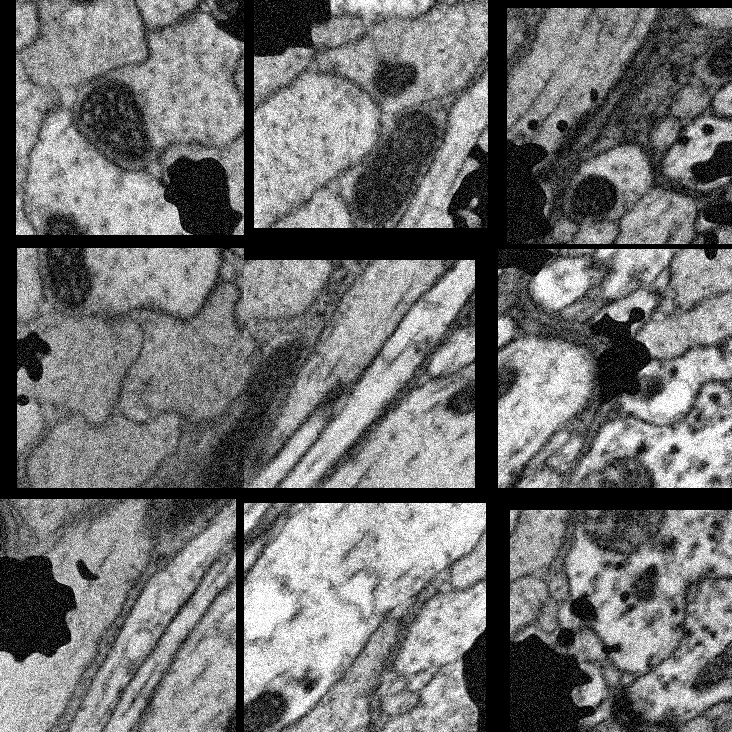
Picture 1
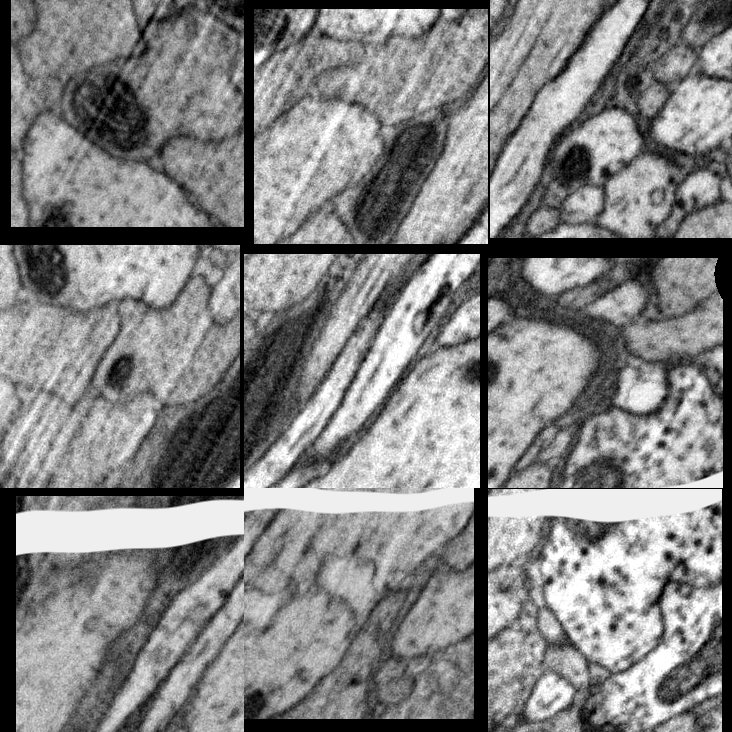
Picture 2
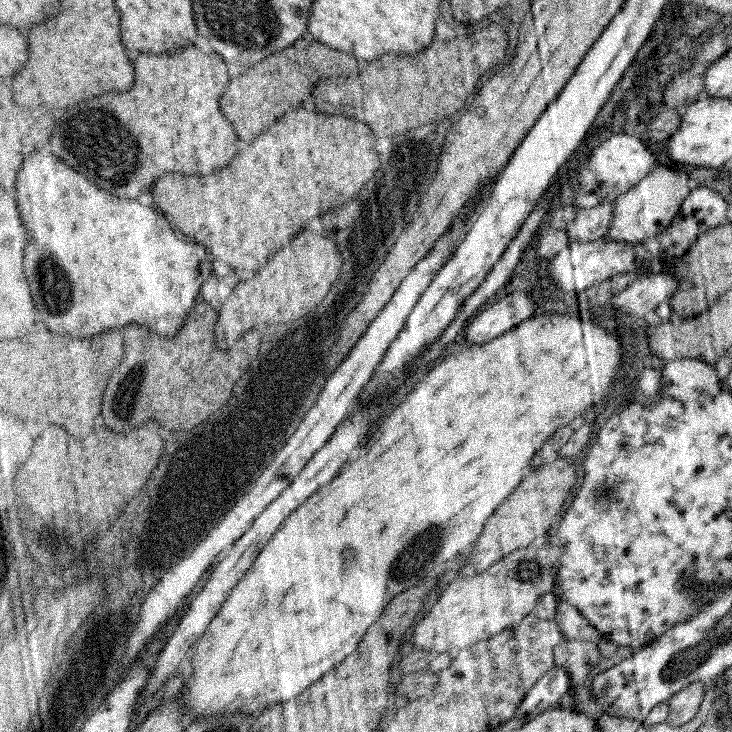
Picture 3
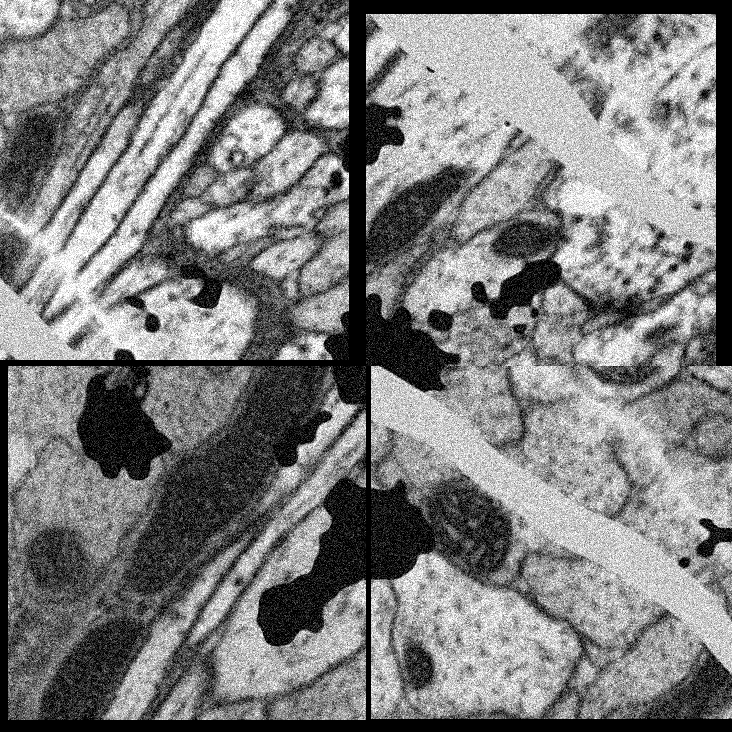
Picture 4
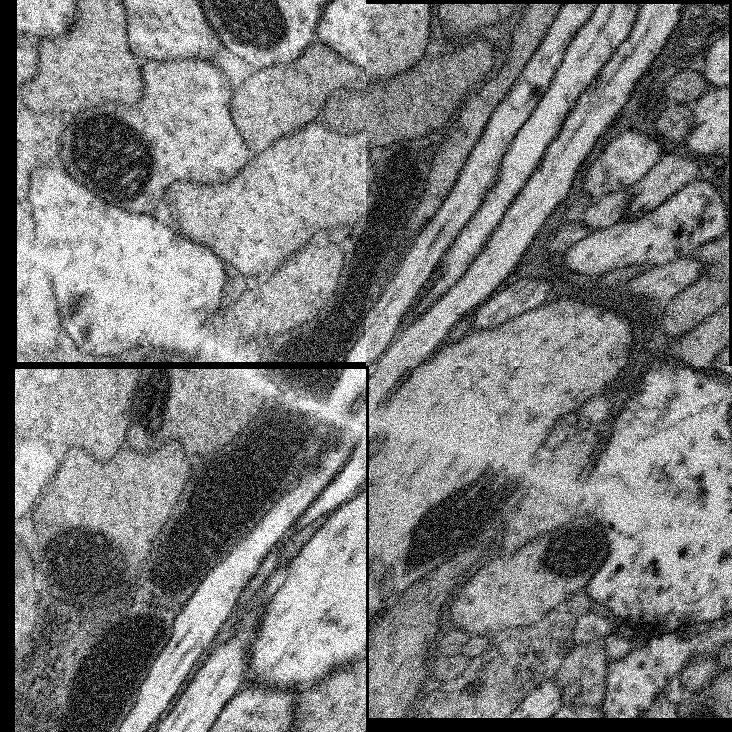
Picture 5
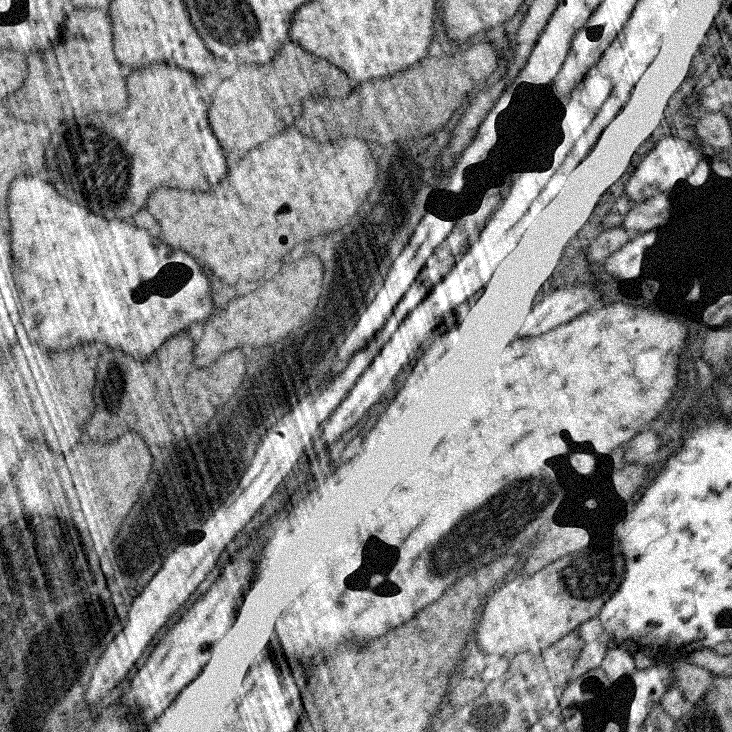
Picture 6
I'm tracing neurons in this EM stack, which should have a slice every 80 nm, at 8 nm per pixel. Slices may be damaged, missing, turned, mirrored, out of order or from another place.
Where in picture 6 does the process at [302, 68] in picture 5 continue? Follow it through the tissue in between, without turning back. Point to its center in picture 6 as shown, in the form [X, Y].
[248, 108]

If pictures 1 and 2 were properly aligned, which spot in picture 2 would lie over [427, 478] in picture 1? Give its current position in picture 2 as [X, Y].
[432, 464]

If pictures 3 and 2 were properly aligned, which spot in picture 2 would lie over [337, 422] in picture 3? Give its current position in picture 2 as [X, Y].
[328, 423]

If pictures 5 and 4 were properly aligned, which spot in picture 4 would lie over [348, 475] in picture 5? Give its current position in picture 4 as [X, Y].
[321, 484]

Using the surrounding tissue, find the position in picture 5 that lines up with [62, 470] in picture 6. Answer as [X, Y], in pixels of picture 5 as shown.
[103, 487]

